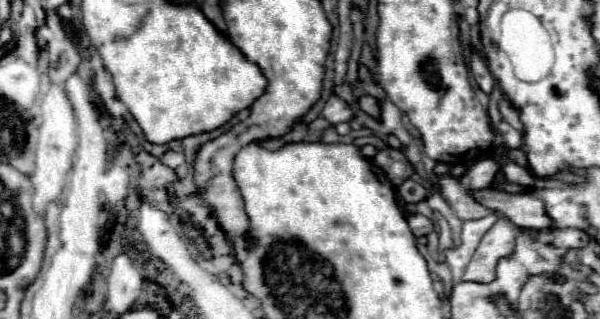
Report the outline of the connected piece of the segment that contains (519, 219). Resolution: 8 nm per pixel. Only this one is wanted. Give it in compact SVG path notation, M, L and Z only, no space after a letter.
M488 187L488 189L480 189L480 191L472 191L472 197L480 205L510 219L520 229L542 231L550 225L550 219L544 215L542 201L536 197L528 197L526 193L512 195L512 193L504 193L504 191Z

